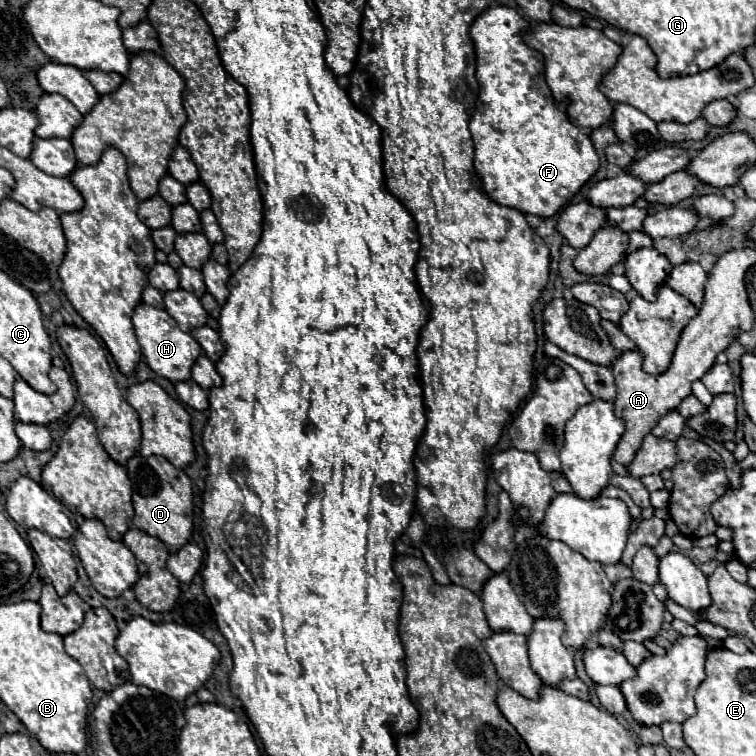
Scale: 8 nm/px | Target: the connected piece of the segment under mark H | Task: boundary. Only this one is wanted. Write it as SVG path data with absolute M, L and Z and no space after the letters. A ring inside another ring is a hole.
M140 304L132 316L134 332L138 338L138 344L142 348L142 354L148 362L148 366L158 374L168 378L170 382L182 382L190 378L190 370L194 360L202 354L200 344L194 340L192 334L186 334L178 328L174 318L166 310L158 310L148 304Z

